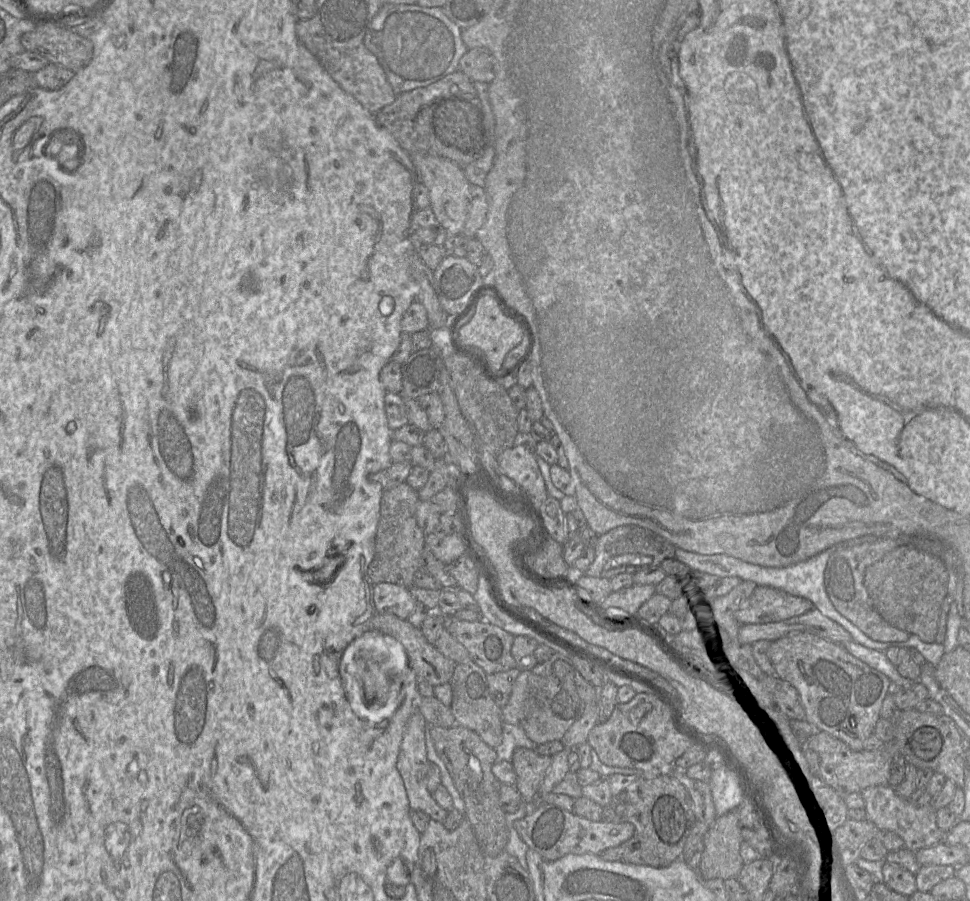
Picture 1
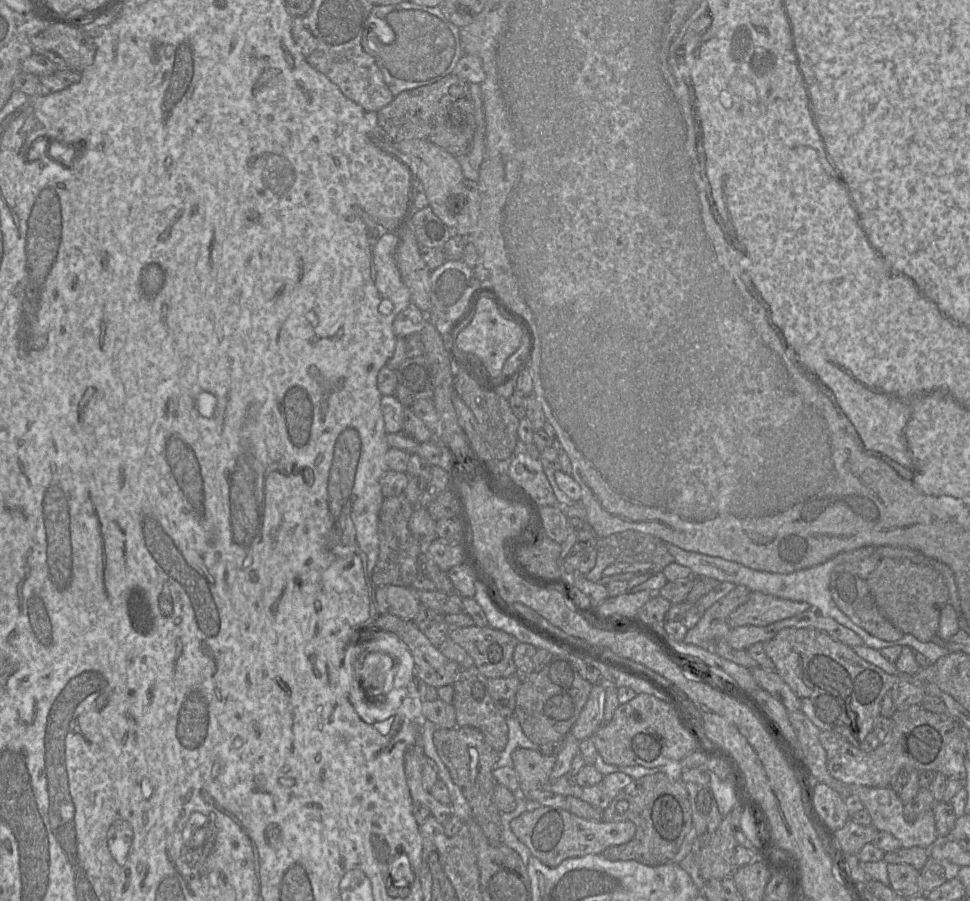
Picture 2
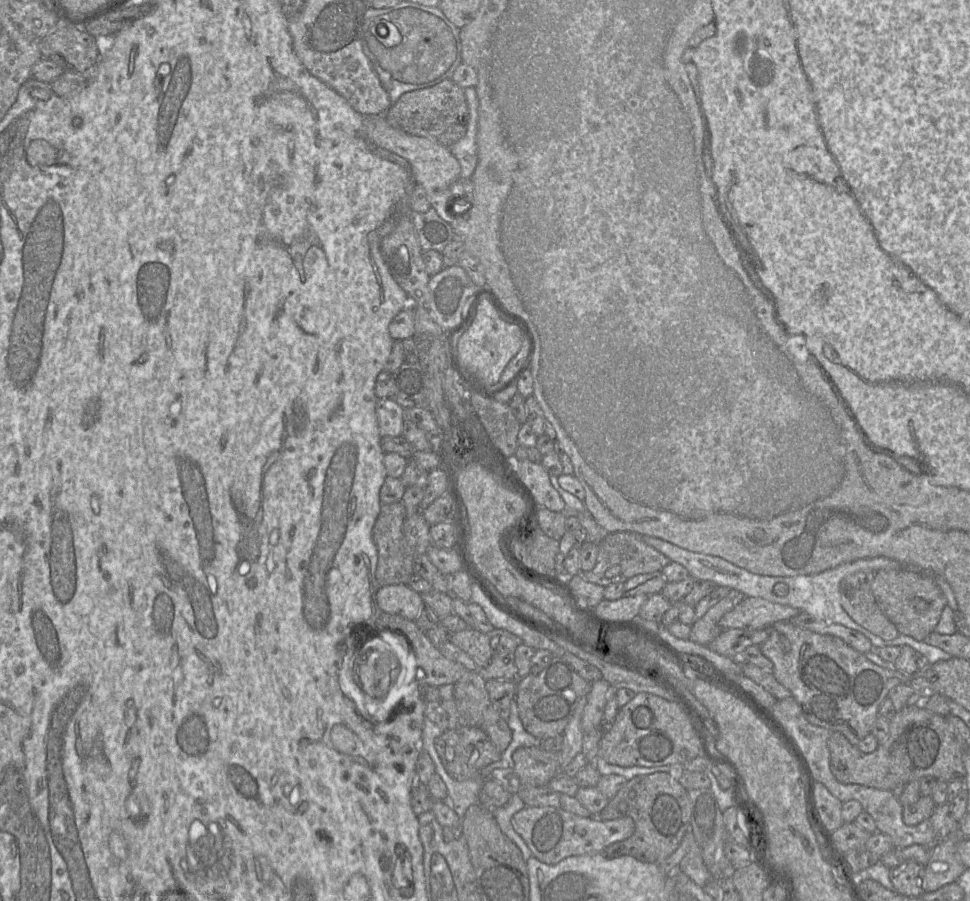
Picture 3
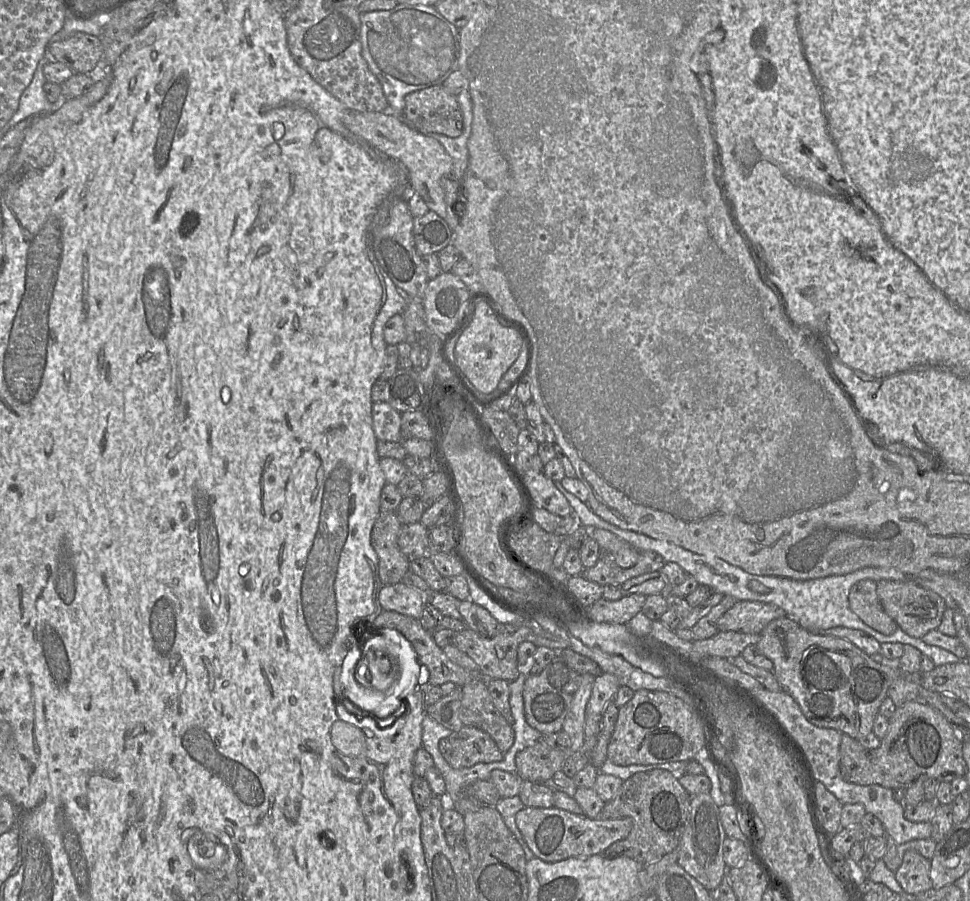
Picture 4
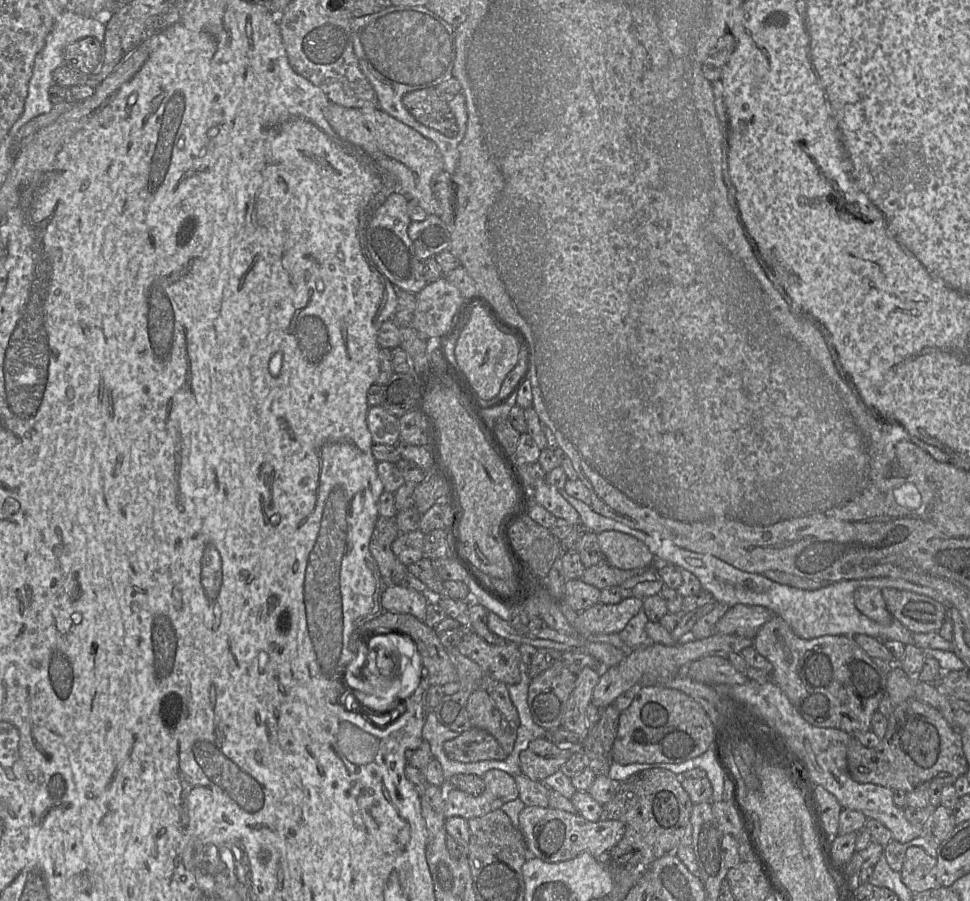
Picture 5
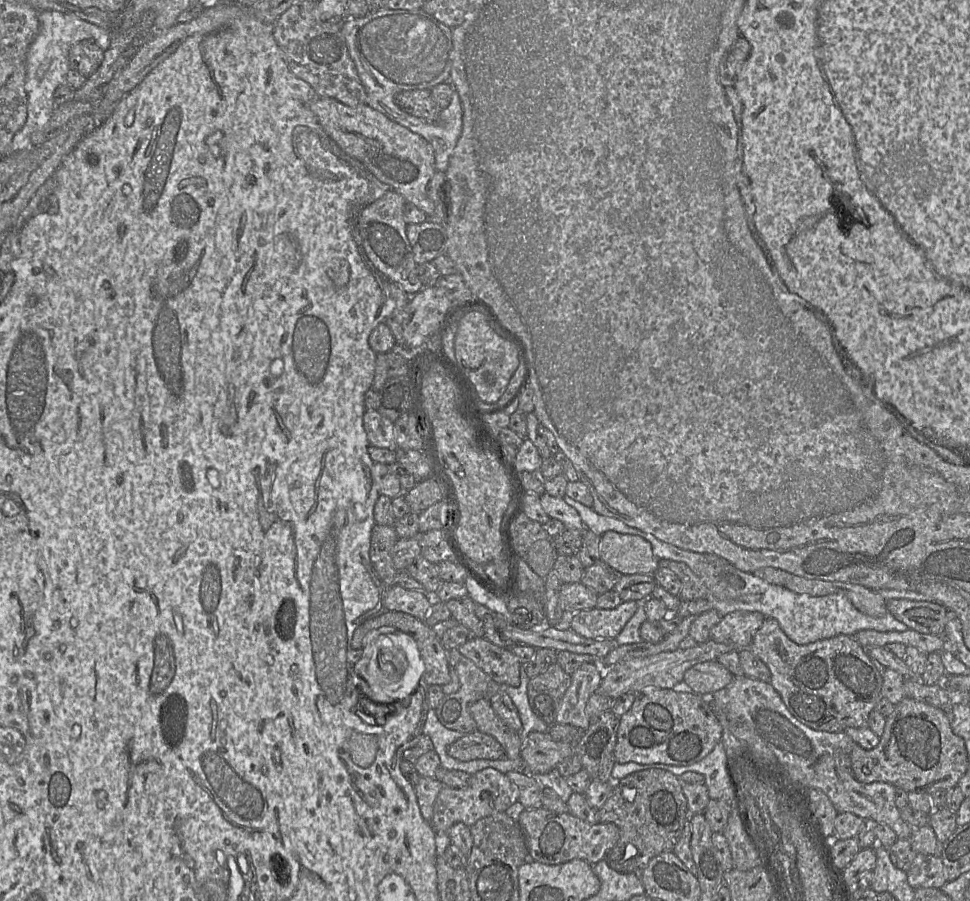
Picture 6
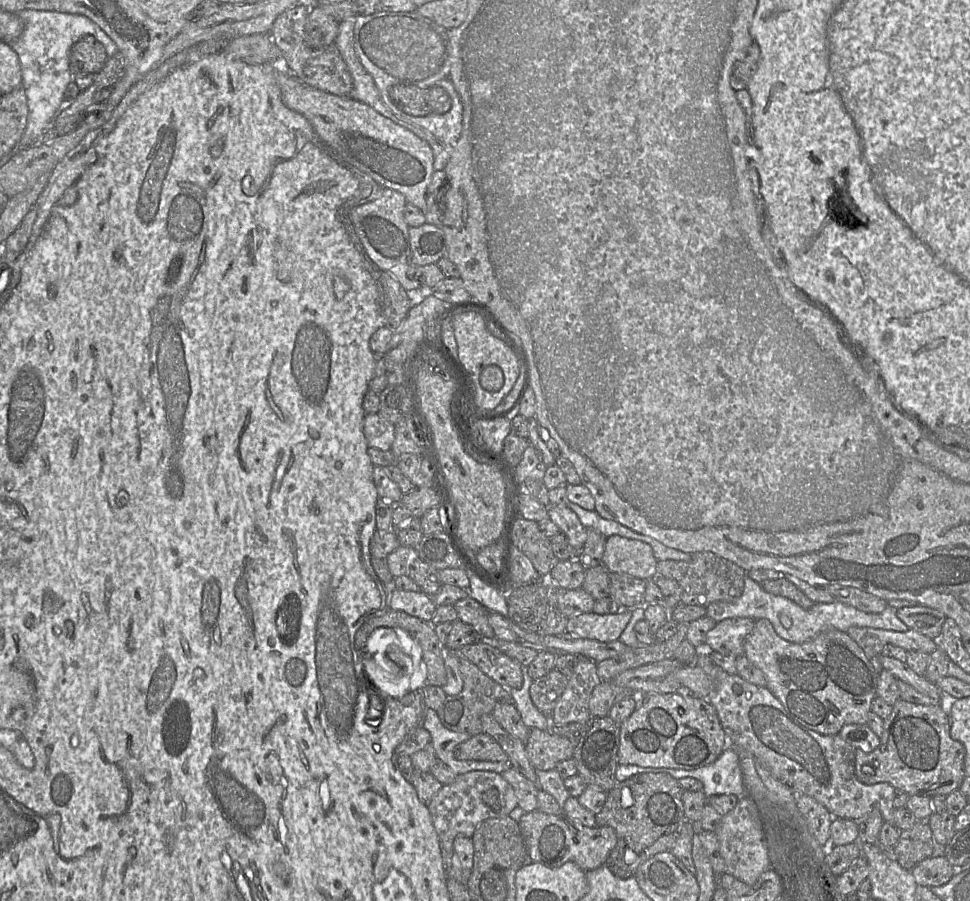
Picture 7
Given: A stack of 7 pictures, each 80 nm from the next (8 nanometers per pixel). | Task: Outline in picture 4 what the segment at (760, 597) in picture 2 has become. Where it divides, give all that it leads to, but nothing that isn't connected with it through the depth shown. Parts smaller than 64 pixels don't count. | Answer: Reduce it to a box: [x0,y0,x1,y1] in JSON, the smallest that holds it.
[717,601,786,634]

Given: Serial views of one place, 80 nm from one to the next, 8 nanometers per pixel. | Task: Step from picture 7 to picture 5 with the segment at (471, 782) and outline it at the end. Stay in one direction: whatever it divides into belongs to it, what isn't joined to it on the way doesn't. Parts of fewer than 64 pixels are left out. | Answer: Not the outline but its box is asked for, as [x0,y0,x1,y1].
[444,769,518,820]

